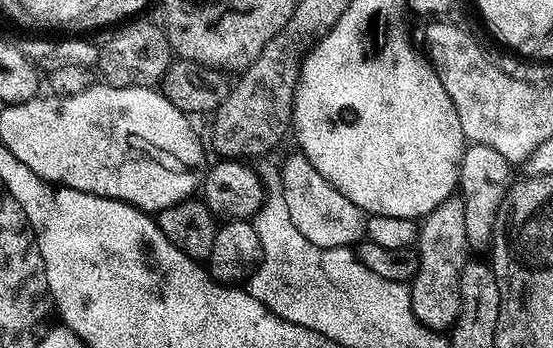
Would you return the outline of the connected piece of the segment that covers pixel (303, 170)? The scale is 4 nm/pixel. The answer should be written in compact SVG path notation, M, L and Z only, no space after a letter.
M294 152L279 167L281 193L290 211L291 222L313 246L320 249L350 247L364 237L364 212L341 191L335 190L303 153Z

